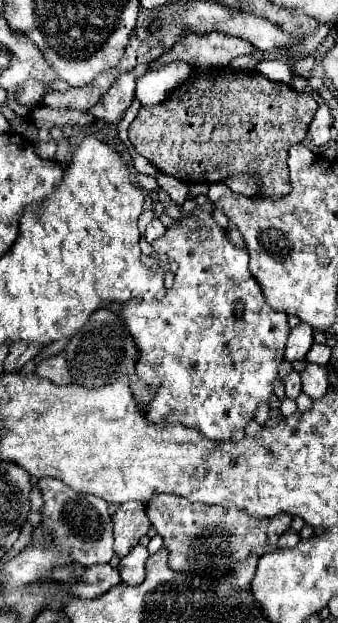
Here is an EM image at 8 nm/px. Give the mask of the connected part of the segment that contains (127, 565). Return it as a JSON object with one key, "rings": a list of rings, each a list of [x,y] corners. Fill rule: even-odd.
{"rings":[[[134,546],[130,550],[130,554],[126,558],[120,560],[118,564],[118,572],[122,576],[122,582],[124,584],[130,584],[130,586],[138,586],[144,582],[144,566],[146,566],[146,560],[148,560],[148,550],[144,546]]]}

